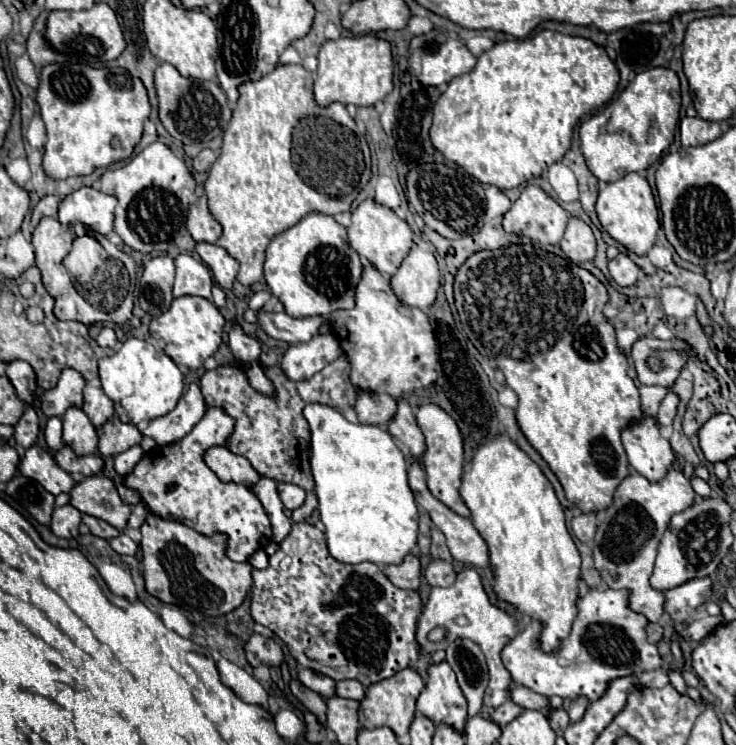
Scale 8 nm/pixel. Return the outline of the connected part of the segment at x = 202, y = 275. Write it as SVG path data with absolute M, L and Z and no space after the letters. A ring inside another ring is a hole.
M181 253L175 257L175 267L177 267L175 287L173 287L175 297L197 295L197 297L211 299L213 279L211 279L209 267L203 261L195 259L193 255Z

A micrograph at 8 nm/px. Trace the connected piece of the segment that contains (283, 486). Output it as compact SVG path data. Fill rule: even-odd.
M277 483L277 491L279 491L279 497L283 501L283 505L293 511L297 507L303 505L305 501L305 491L297 485L291 485L291 483Z

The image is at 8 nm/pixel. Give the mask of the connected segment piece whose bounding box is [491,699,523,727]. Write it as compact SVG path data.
M509 699L509 701L505 701L501 707L497 707L497 709L493 711L491 719L493 719L497 725L505 727L509 721L513 721L515 717L519 717L521 711L523 711L523 707L519 707L517 703L513 703L513 701Z

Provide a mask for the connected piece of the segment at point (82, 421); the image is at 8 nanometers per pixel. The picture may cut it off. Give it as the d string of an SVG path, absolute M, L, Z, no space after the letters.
M69 407L63 415L63 443L73 449L75 455L91 455L97 451L97 433L89 417L79 407Z

